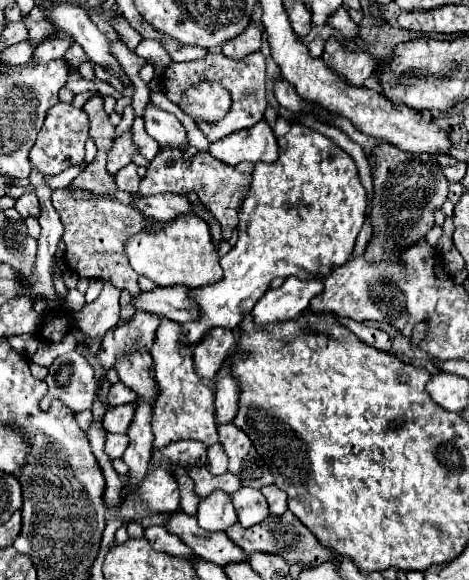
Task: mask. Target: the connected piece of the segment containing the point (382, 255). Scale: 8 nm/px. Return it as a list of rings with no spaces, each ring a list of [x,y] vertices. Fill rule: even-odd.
[[[377,141],[369,153],[369,167],[373,173],[373,199],[369,221],[373,235],[365,249],[365,261],[369,265],[395,263],[403,265],[401,255],[415,243],[423,241],[425,235],[435,227],[435,211],[447,201],[449,181],[443,175],[441,165],[427,153],[407,153],[391,143]]]

